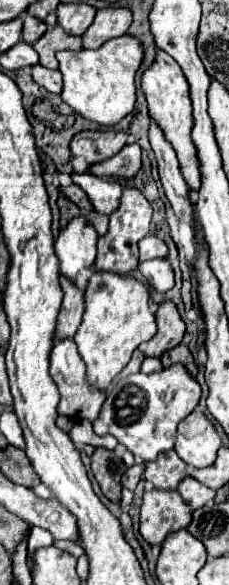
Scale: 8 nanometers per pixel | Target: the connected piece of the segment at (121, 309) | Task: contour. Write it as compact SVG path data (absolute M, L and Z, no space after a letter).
M96 272L84 292L84 316L74 336L78 352L88 366L86 380L96 390L106 390L108 384L130 362L132 352L140 342L156 334L154 314L150 310L150 296L146 284L132 276L118 276L110 272Z

